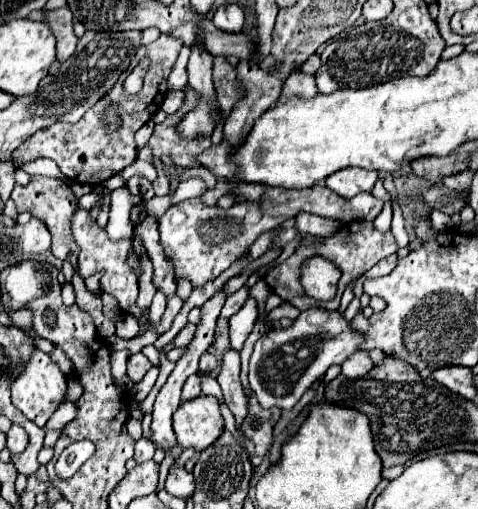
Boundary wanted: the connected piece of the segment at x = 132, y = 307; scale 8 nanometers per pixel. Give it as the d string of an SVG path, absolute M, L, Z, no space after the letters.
M78 208L76 214L74 214L74 220L72 220L72 232L74 232L74 238L76 238L76 244L80 246L80 256L78 256L78 268L80 268L80 274L82 278L90 276L90 274L100 274L100 286L104 292L112 294L122 312L130 312L134 314L136 318L140 316L140 310L136 308L136 298L138 298L138 280L136 280L136 274L128 268L126 264L126 252L130 248L130 240L122 240L122 242L110 242L108 236L106 236L106 230L98 228L96 222L90 220L88 212L84 208Z

